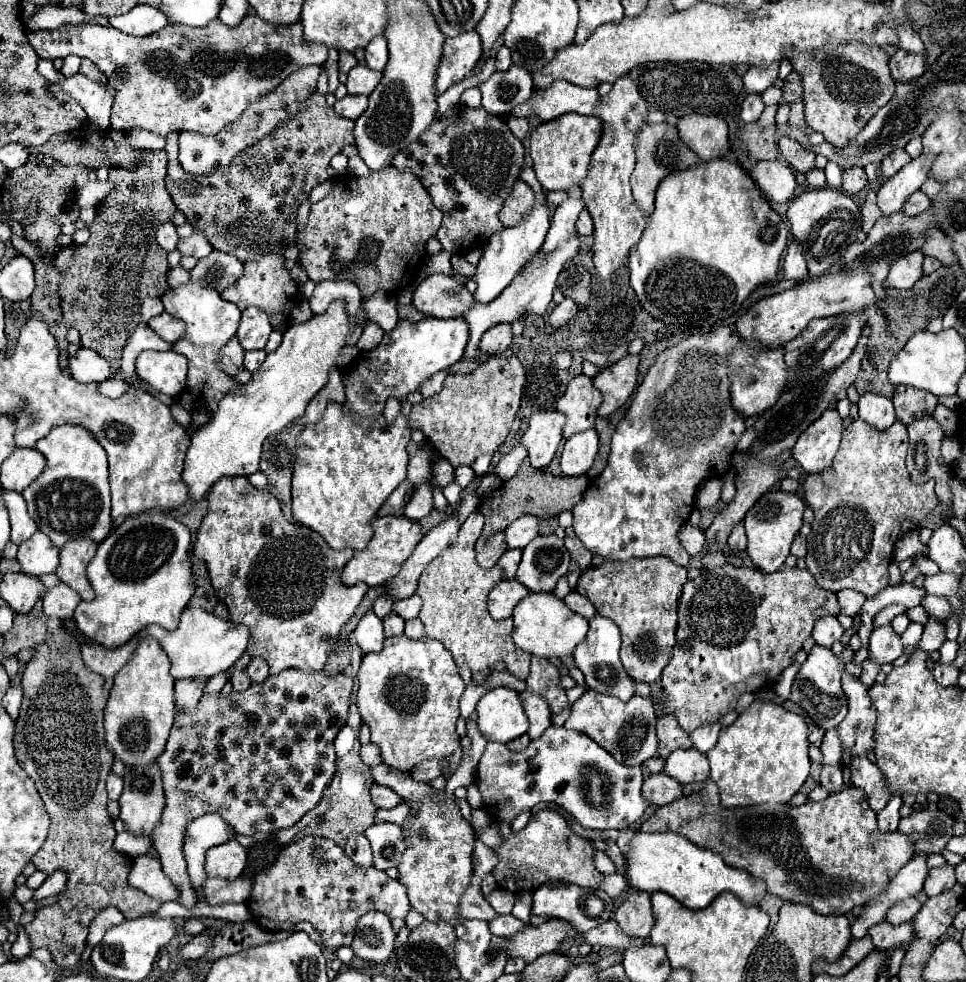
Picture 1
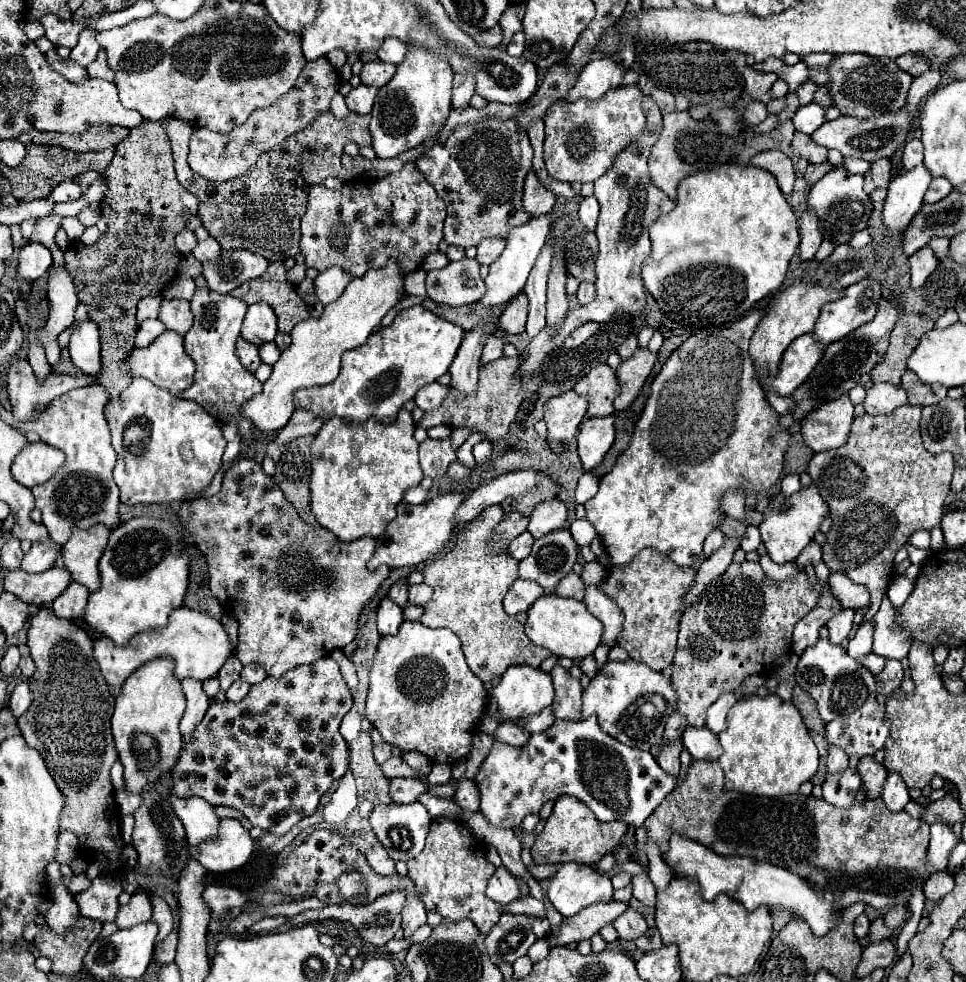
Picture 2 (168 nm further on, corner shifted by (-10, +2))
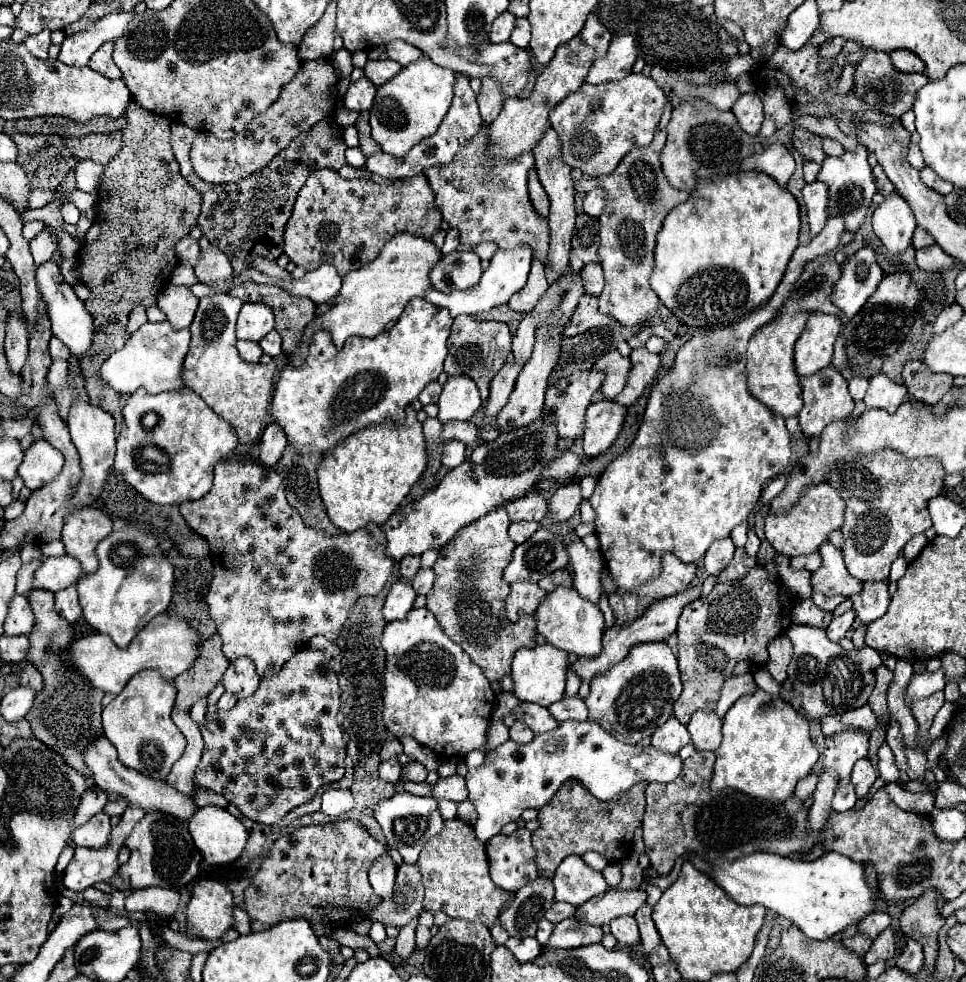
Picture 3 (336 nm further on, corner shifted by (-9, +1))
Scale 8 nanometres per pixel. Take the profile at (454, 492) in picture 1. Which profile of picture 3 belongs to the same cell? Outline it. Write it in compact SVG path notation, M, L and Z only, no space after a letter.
M457 440L449 442L443 450L443 466L447 466L451 470L451 468L459 466L463 460L465 460L465 444L457 442Z

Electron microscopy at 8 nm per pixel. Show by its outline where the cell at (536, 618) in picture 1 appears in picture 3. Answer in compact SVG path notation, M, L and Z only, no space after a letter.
M557 588L547 594L535 612L537 632L555 648L565 650L577 656L597 656L601 652L601 636L603 636L603 614L601 610L583 600L575 588Z

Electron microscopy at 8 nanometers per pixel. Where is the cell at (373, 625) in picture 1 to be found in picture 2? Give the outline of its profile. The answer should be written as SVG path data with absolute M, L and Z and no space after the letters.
M388 595L382 599L380 607L378 607L378 631L380 635L394 635L400 627L400 623L404 621L402 617L402 609L398 603L394 603Z

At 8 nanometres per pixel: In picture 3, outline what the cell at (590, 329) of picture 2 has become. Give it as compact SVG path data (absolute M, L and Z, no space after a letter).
M581 296L581 300L579 300L571 320L567 322L567 328L563 334L577 336L581 332L587 332L593 326L607 326L611 322L611 318L597 310L597 302L599 300L595 296Z

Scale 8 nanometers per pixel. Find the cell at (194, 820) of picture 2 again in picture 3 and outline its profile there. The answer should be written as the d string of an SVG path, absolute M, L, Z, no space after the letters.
M105 738L97 740L95 744L91 744L87 750L85 750L85 762L87 766L91 768L93 772L93 778L95 778L95 784L109 792L109 794L119 794L123 798L129 800L129 804L137 804L141 806L143 810L161 810L161 812L167 812L167 814L173 814L177 816L179 820L191 820L191 816L197 812L197 804L193 800L193 796L183 796L179 794L179 790L171 788L167 782L159 782L159 780L153 780L153 778L145 778L143 774L131 770L131 768L125 768L119 760L117 760L117 750L113 748L113 744Z

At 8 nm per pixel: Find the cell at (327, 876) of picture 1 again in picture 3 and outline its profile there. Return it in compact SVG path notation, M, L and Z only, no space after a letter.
M417 918L411 920L407 926L403 926L399 930L399 936L397 936L397 944L395 944L395 954L399 958L409 958L411 952L415 950L415 928L417 928Z

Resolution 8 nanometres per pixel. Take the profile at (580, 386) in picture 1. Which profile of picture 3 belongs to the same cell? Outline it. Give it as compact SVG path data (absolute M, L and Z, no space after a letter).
M611 350L593 368L597 372L605 374L601 392L603 392L605 400L613 400L623 390L631 364L629 364L629 358L623 358L617 350Z

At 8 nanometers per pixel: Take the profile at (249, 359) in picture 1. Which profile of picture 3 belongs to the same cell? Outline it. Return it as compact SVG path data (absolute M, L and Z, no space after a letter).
M277 330L269 332L269 334L259 342L259 346L261 346L263 352L269 354L271 358L279 356L279 354L281 354L281 336L279 336L279 332L277 332Z

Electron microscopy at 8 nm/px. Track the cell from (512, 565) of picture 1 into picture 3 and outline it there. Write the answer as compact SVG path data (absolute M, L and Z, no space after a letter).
M513 522L509 526L509 536L515 544L523 544L539 526L539 522Z

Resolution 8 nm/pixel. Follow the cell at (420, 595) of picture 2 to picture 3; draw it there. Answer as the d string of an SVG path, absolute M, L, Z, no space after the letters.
M429 568L429 570L419 570L411 584L413 584L413 588L415 588L415 592L417 592L417 594L427 596L427 594L429 594L429 590L433 588L433 578L435 578L435 574L433 574L433 570L431 570L431 568Z

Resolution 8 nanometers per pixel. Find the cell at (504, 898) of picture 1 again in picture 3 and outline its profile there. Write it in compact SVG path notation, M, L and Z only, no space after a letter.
M527 828L515 830L511 836L497 834L487 842L491 880L495 886L517 892L517 888L533 882L539 872L535 866L535 850Z

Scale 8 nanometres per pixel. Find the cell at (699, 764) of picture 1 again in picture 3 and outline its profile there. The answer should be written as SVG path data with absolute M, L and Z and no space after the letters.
M695 712L687 724L693 746L697 750L717 752L721 744L721 720L715 712Z

